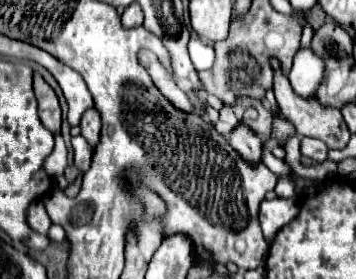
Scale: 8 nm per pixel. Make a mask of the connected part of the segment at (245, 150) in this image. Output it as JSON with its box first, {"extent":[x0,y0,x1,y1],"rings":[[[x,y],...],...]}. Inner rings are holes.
{"extent":[230,124,262,162],"rings":[[[238,124],[234,130],[230,130],[230,146],[234,146],[234,150],[250,162],[260,160],[262,140],[258,138],[258,134],[254,134],[252,130],[246,130],[246,126],[242,126],[242,124]]]}

